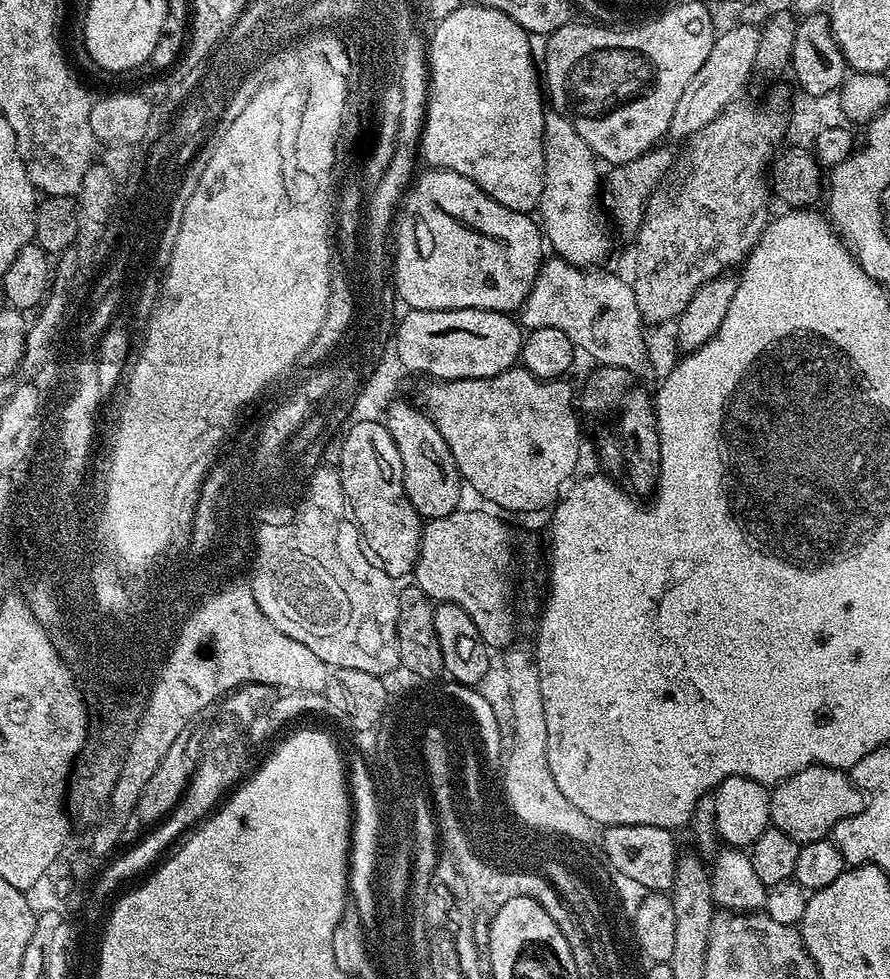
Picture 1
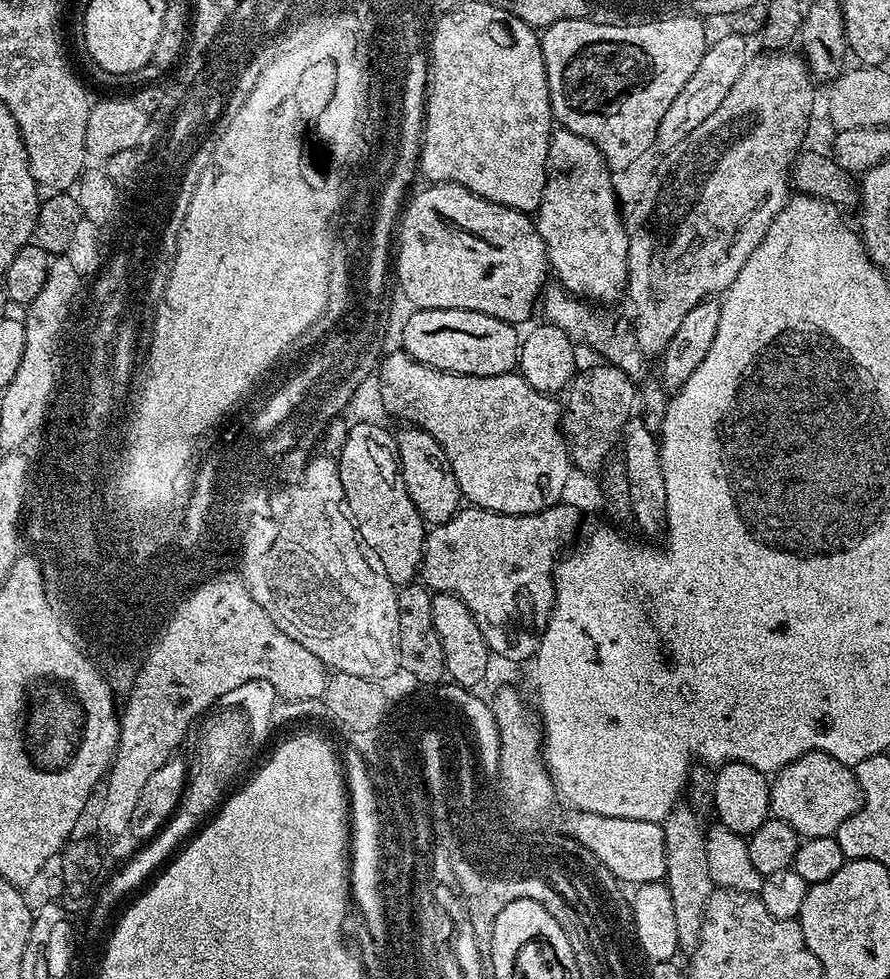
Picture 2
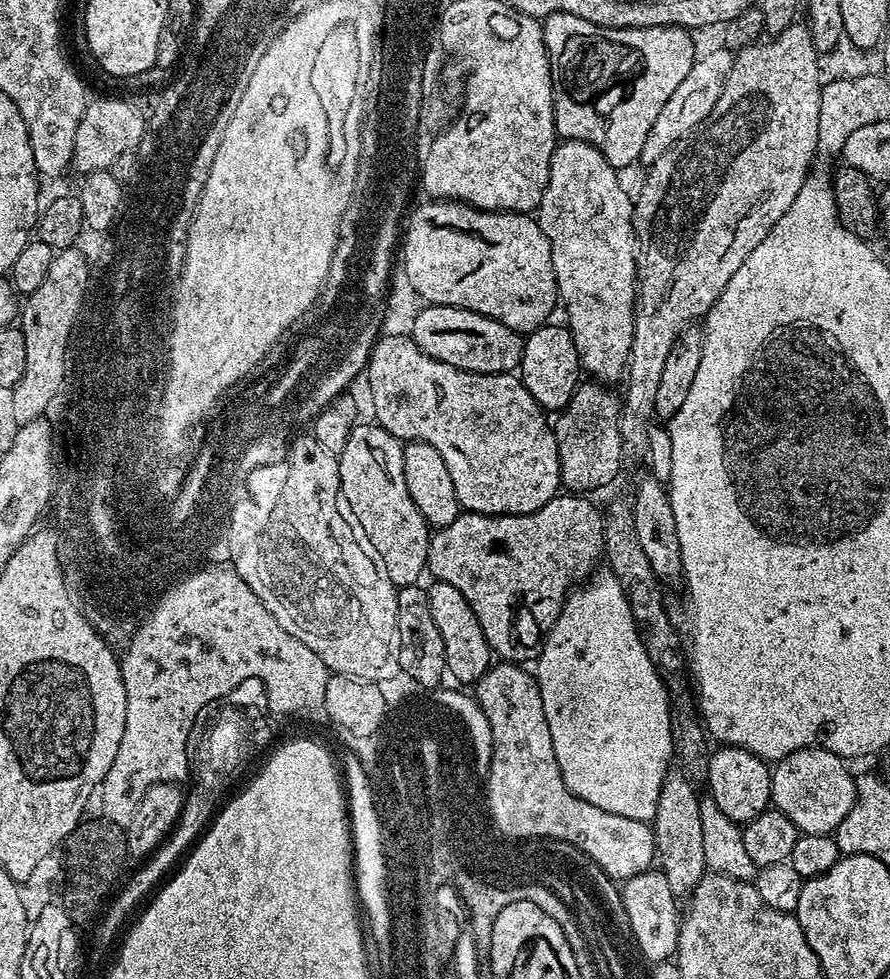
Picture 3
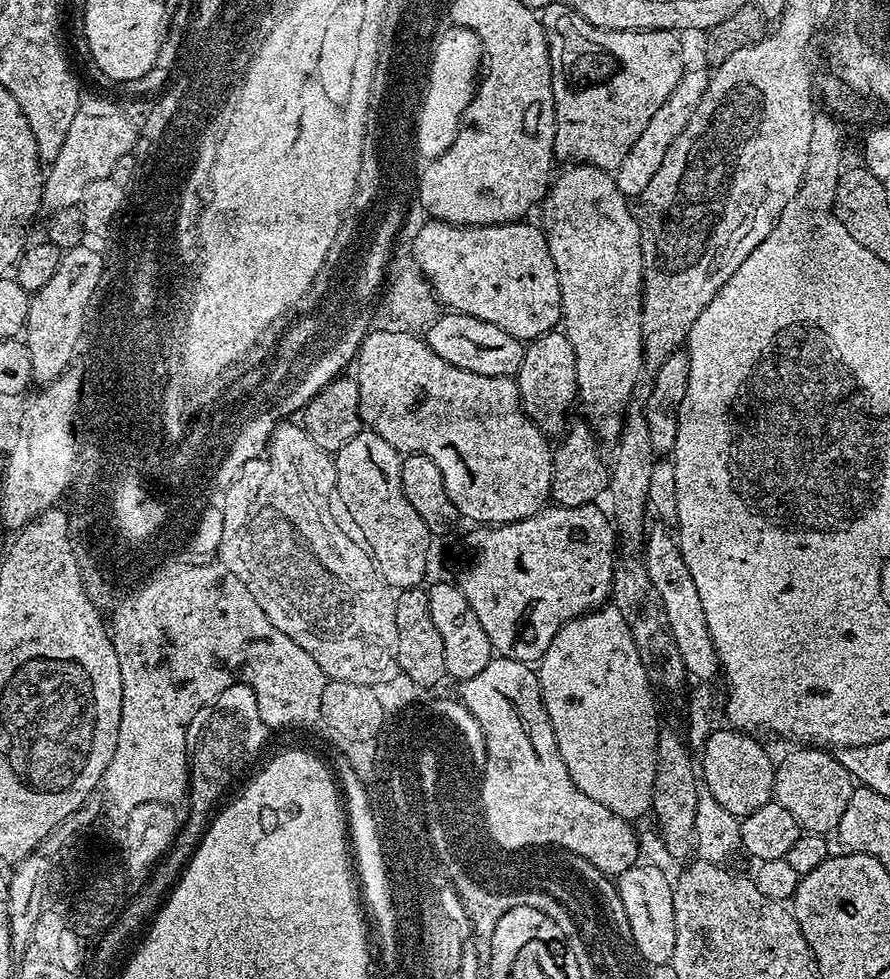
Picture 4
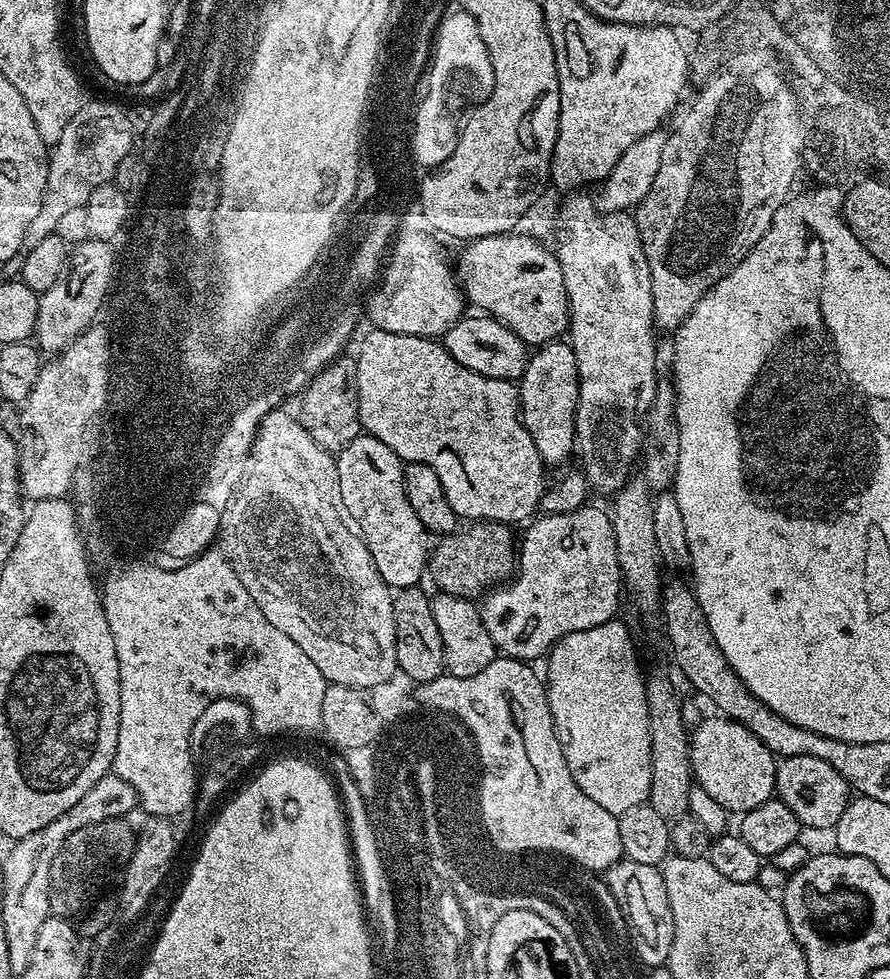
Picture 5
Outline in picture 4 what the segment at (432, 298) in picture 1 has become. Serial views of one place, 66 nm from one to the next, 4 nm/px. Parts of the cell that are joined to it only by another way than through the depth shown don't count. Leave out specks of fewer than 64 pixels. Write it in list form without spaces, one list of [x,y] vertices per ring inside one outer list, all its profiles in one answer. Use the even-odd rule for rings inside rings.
[[[513,222],[510,224],[450,224],[447,227],[443,225],[432,225],[425,228],[420,234],[420,239],[415,240],[416,257],[418,262],[415,267],[421,276],[432,285],[433,292],[436,293],[439,303],[447,306],[449,309],[461,312],[462,314],[470,314],[474,318],[482,318],[486,322],[490,322],[494,326],[498,326],[502,330],[506,330],[506,334],[510,334],[516,340],[521,342],[531,342],[537,340],[540,336],[553,331],[561,323],[560,303],[562,302],[562,294],[558,286],[558,270],[554,266],[554,258],[550,258],[550,246],[546,242],[543,231],[539,227],[536,228],[529,222]]]

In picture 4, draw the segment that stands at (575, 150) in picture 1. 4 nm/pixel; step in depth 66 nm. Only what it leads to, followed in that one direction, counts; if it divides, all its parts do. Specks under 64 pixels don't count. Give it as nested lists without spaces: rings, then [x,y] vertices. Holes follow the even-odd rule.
[[[573,163],[564,173],[557,175],[553,179],[547,196],[542,201],[544,208],[544,224],[542,231],[546,242],[550,246],[550,258],[554,258],[554,266],[558,270],[558,286],[562,294],[560,303],[560,314],[562,317],[562,331],[564,337],[574,346],[574,362],[578,370],[578,382],[576,390],[579,403],[584,403],[584,412],[586,421],[592,431],[595,433],[597,441],[612,440],[619,441],[620,431],[624,426],[624,417],[628,411],[628,403],[632,401],[632,391],[642,376],[644,367],[644,347],[642,346],[642,318],[640,317],[640,307],[644,297],[644,259],[642,258],[642,246],[640,245],[640,222],[639,219],[628,209],[630,204],[629,197],[623,196],[616,185],[616,177],[611,171],[603,168],[595,168],[593,164]]]

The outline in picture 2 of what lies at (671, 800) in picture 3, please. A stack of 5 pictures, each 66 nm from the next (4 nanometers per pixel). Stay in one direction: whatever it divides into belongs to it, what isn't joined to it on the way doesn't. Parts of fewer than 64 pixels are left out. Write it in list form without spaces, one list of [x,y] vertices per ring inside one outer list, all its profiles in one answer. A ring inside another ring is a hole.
[[[677,806],[665,820],[664,841],[666,842],[666,874],[664,880],[670,890],[674,905],[675,929],[678,930],[678,949],[690,954],[698,946],[702,934],[702,922],[706,902],[714,891],[710,878],[710,866],[706,862],[705,825],[700,825],[700,817],[695,808]]]

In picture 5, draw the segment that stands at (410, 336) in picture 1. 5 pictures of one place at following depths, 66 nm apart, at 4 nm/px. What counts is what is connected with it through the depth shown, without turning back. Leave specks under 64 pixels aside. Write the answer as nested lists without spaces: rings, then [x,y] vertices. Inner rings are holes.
[[[487,314],[465,315],[457,320],[454,326],[450,326],[442,337],[445,348],[451,350],[454,362],[466,366],[466,370],[477,372],[479,376],[486,378],[498,378],[499,380],[519,381],[524,375],[528,358],[529,349],[524,341],[514,334],[502,322],[495,320],[493,316]]]

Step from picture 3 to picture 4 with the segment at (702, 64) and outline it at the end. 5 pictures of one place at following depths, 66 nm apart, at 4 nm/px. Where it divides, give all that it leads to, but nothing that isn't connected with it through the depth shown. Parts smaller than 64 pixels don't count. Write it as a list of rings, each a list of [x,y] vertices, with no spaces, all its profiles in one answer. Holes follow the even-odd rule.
[[[689,67],[685,71],[678,86],[674,86],[674,94],[670,94],[670,98],[666,98],[666,102],[658,106],[654,118],[650,118],[649,124],[646,125],[646,130],[638,134],[638,142],[630,146],[619,168],[615,169],[616,185],[623,196],[638,198],[644,193],[646,186],[650,186],[650,178],[654,178],[658,166],[662,166],[662,158],[666,158],[666,150],[670,150],[674,138],[678,138],[678,134],[686,130],[686,122],[690,122],[694,110],[698,110],[698,106],[704,100],[708,89],[709,73],[696,67]]]

